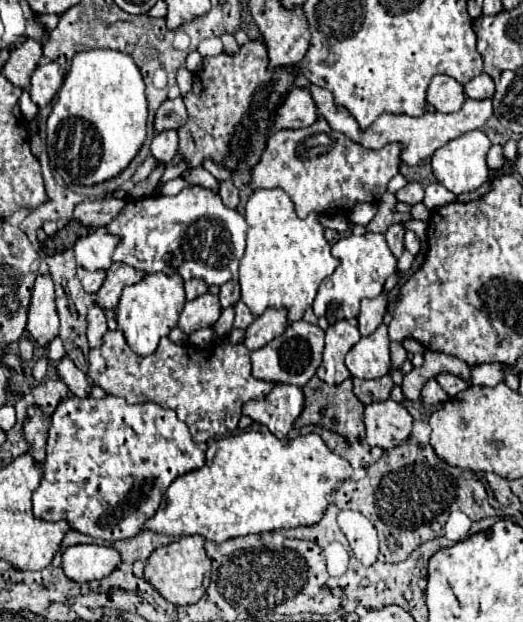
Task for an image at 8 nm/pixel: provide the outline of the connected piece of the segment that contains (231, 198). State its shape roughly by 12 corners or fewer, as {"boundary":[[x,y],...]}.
{"boundary":[[232,181],[220,183],[220,193],[228,209],[238,205],[238,189]]}

